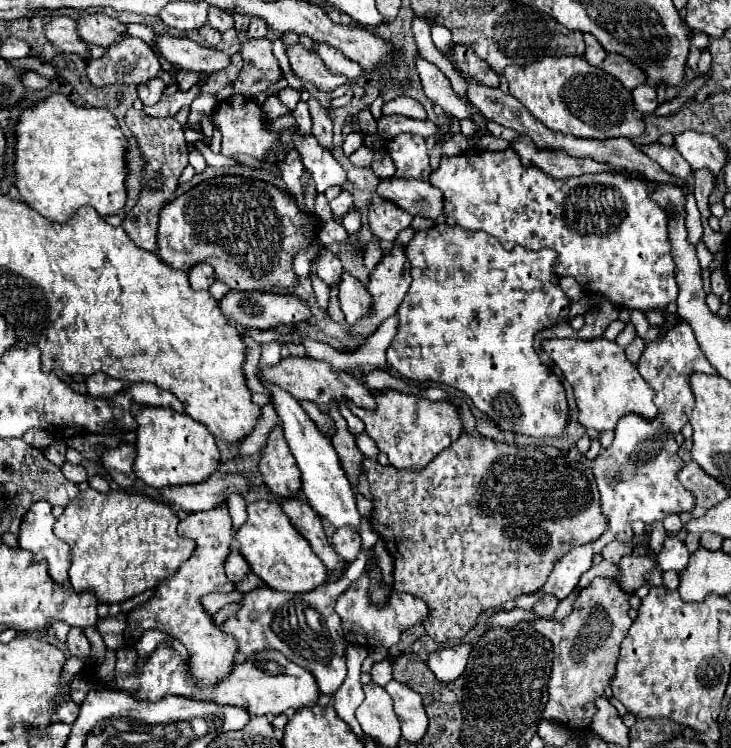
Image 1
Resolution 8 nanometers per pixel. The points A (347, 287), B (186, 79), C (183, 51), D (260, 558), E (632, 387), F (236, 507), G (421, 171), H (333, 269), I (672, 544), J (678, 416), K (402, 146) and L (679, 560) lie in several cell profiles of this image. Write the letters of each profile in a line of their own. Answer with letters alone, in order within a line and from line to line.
A
B
C
D
E
F
G K
H
I L
J

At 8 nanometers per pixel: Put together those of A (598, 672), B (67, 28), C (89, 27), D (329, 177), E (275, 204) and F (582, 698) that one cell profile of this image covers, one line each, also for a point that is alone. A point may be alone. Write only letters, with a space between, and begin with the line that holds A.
A F
B
C
D
E

